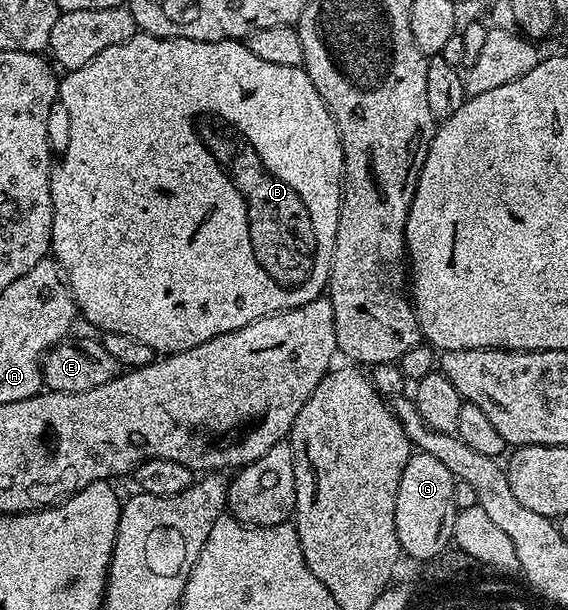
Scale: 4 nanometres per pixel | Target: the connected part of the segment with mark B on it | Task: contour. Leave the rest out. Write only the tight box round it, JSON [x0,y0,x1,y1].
[50,31,344,355]

